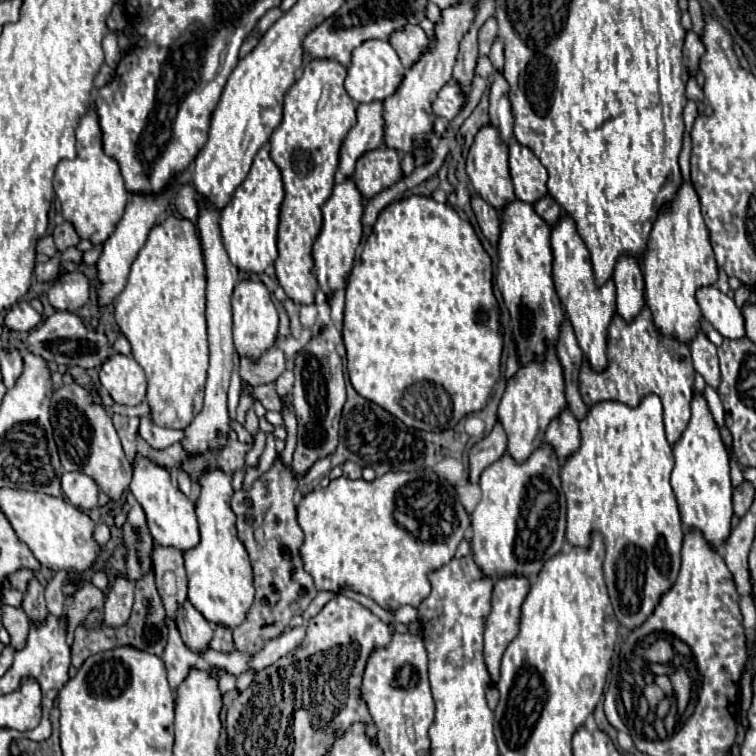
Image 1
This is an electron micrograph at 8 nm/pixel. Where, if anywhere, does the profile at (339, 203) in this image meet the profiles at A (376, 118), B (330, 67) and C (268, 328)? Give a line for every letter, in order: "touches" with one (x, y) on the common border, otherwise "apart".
A: touches (345, 177)
B: touches (318, 233)
C: apart

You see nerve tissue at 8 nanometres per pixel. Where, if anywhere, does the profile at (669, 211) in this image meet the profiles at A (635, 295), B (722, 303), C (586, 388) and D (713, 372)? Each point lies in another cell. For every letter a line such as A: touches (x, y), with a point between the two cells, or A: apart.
A: touches (643, 280)
B: touches (697, 300)
C: touches (657, 328)
D: touches (695, 334)

